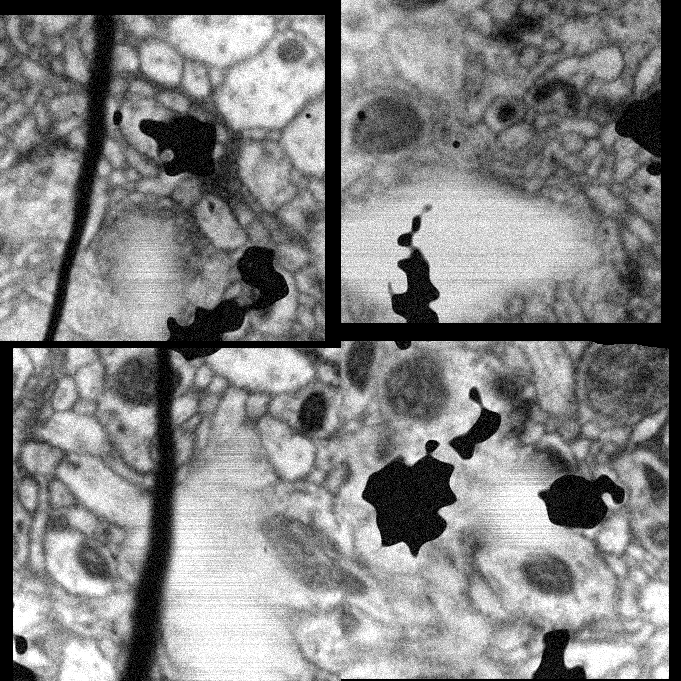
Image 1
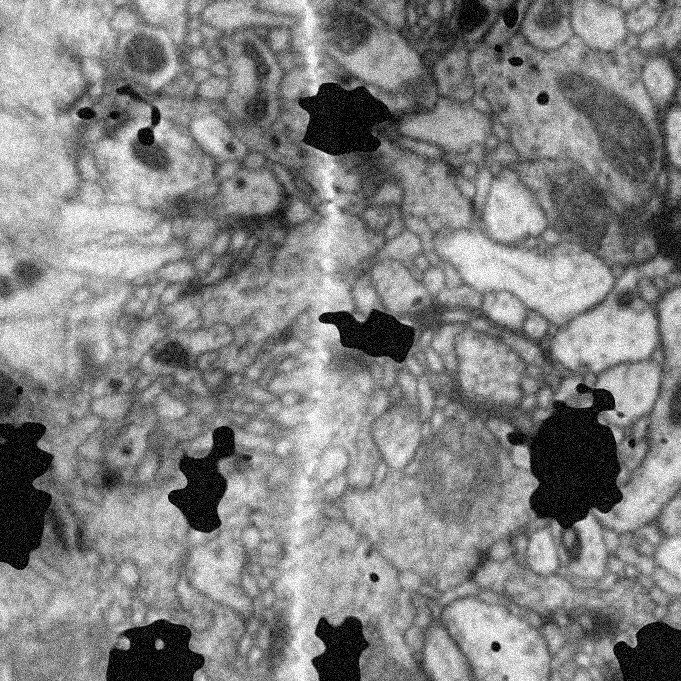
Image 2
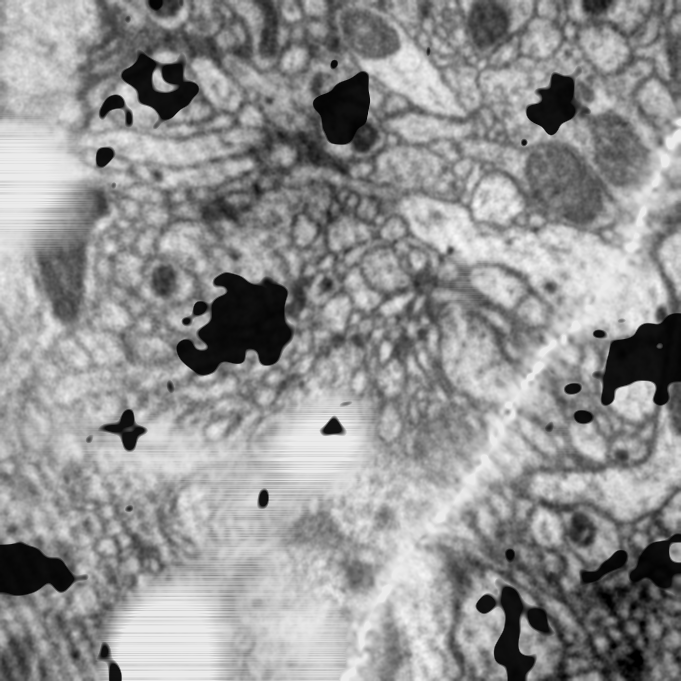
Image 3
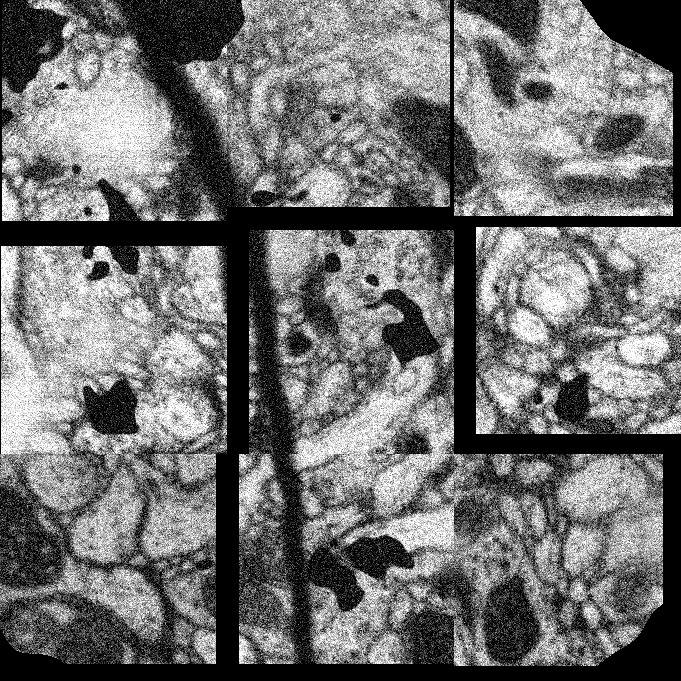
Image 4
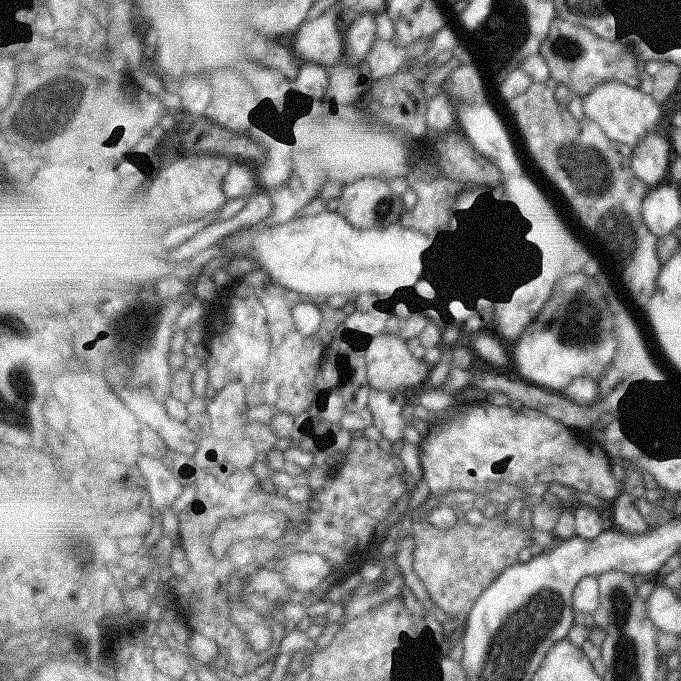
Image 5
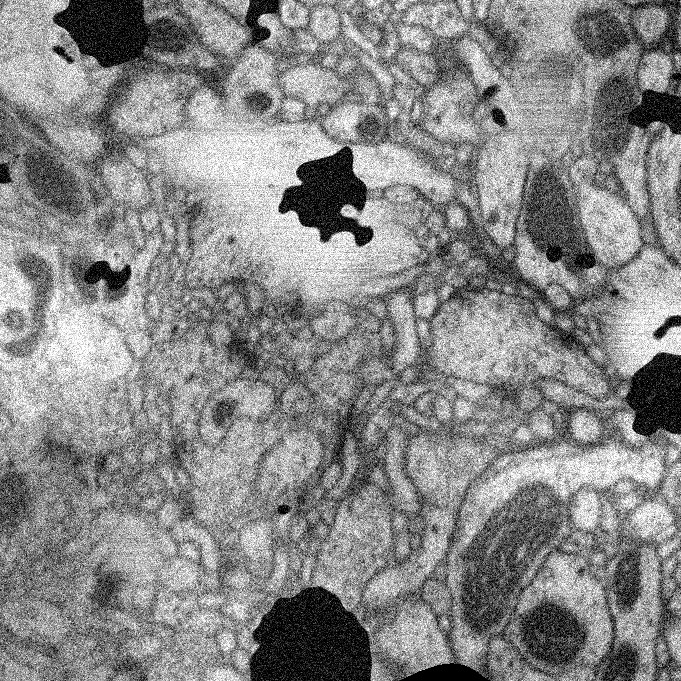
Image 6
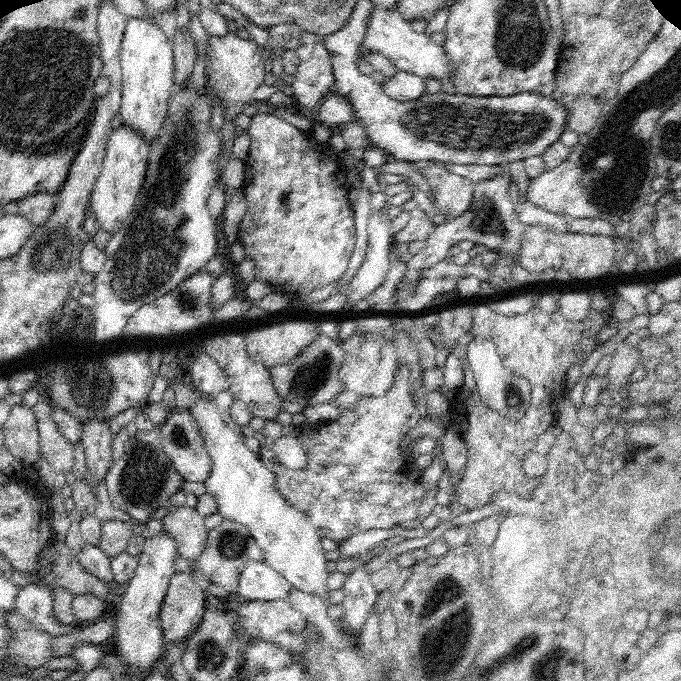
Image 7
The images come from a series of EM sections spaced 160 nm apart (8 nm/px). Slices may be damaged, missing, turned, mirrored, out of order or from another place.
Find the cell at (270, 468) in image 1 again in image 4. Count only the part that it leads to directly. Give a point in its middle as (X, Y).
(387, 654)

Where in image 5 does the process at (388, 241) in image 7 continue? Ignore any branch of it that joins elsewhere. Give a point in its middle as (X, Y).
(388, 408)

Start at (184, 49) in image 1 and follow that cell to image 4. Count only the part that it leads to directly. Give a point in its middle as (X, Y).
(176, 523)

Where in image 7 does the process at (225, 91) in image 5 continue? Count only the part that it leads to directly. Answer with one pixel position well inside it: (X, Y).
(182, 612)

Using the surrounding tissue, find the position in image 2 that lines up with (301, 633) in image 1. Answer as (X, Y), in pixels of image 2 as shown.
(610, 210)

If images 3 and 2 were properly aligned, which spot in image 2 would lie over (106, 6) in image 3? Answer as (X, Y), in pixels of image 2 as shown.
(82, 62)

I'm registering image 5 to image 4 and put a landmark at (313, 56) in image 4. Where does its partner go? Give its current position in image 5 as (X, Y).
(137, 479)

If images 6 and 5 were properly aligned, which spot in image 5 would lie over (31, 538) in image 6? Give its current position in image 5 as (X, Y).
(40, 598)

